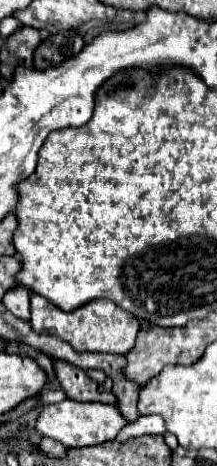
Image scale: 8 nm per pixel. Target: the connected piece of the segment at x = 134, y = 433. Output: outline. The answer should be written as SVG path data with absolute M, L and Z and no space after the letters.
M140 416L136 422L124 426L124 430L116 436L116 442L124 444L128 440L140 438L140 436L154 436L154 434L164 434L164 420L160 416Z

